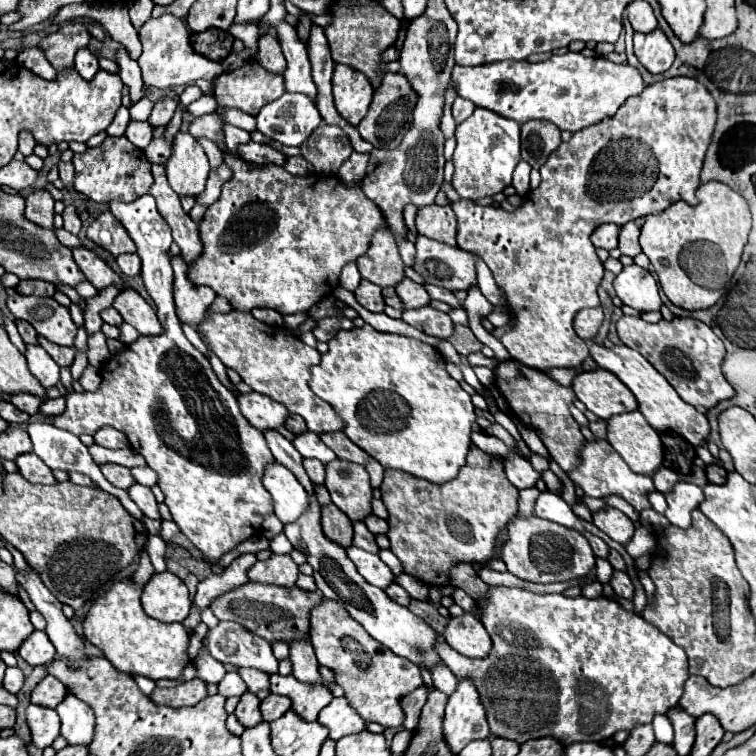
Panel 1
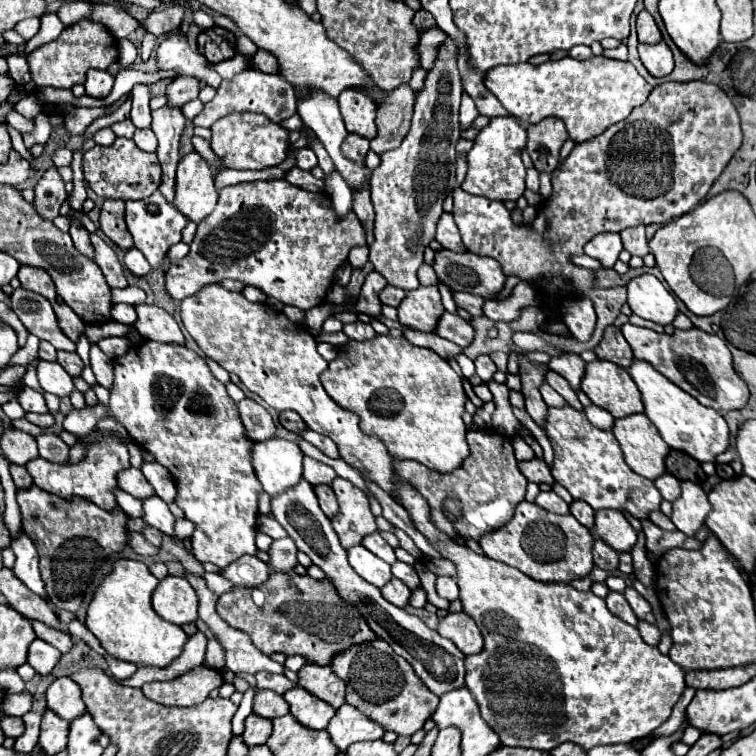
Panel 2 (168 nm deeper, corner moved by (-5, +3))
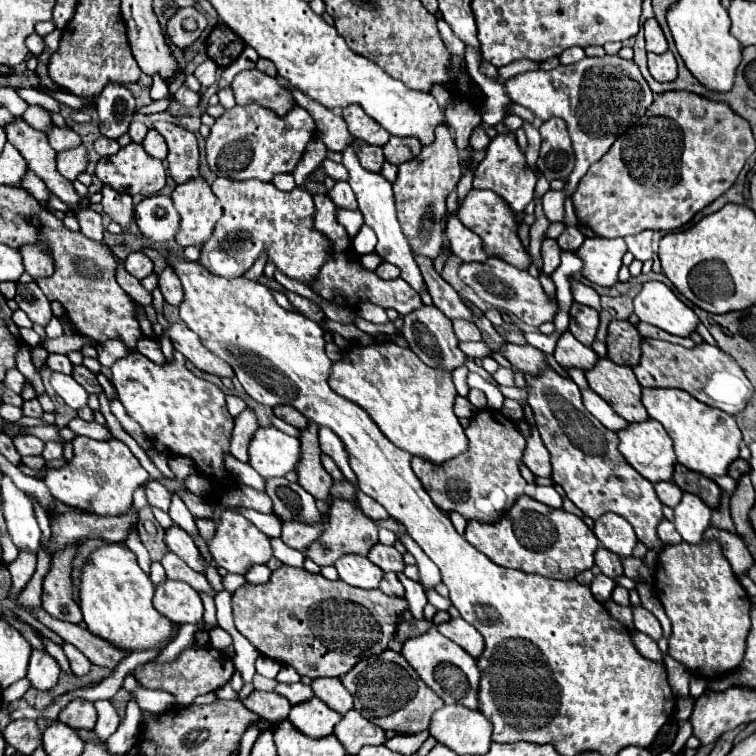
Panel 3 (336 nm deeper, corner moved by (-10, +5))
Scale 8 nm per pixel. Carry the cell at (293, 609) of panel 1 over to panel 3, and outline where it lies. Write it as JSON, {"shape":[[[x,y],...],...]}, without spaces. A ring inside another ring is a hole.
{"shape":[[[282,565],[272,571],[272,577],[264,585],[244,583],[232,593],[232,611],[236,629],[266,657],[292,665],[300,675],[316,677],[340,677],[348,673],[360,659],[388,649],[388,641],[396,631],[396,615],[408,609],[406,599],[386,597],[380,589],[358,589],[346,585],[344,581],[330,581],[322,575],[308,573],[306,569],[296,569]]]}

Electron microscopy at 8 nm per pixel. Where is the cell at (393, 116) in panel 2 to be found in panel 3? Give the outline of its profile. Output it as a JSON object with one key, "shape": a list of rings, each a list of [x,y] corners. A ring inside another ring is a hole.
{"shape":[[[390,137],[390,141],[382,147],[384,149],[384,157],[386,161],[398,165],[398,163],[404,163],[412,157],[416,157],[420,153],[420,147],[418,145],[418,139],[416,137]]]}

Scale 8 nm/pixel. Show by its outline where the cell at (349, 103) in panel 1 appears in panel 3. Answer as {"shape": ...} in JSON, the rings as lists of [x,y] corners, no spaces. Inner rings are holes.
{"shape":[[[348,105],[342,113],[350,133],[356,137],[356,139],[362,139],[370,145],[384,145],[390,137],[390,133],[386,133],[386,129],[382,129],[372,117],[368,117],[360,105]]]}

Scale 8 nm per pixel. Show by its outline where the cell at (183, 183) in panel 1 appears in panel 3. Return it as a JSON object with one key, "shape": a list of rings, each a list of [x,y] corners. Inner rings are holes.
{"shape":[[[198,177],[198,181],[178,185],[172,191],[172,201],[182,217],[176,243],[180,247],[202,245],[212,235],[216,221],[222,217],[222,205],[218,197],[214,197],[208,181]]]}

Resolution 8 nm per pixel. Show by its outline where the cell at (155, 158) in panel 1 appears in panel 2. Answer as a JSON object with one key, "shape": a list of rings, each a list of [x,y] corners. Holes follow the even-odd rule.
{"shape":[[[245,69],[245,71],[237,73],[233,79],[221,83],[215,97],[209,103],[205,103],[201,115],[197,115],[193,119],[193,123],[201,125],[201,127],[211,127],[217,119],[221,119],[233,111],[257,111],[257,113],[267,115],[275,123],[279,123],[297,113],[297,97],[295,97],[293,87],[289,87],[281,79],[279,73],[265,75],[265,73],[259,73],[257,69]]]}

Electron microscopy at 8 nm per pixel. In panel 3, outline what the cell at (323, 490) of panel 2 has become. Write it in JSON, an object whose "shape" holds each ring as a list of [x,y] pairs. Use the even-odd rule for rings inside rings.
{"shape":[[[310,423],[304,431],[300,431],[300,443],[302,443],[302,459],[298,463],[298,483],[314,495],[318,501],[330,499],[330,489],[334,485],[332,477],[322,469],[320,463],[320,445],[318,445],[318,425]]]}

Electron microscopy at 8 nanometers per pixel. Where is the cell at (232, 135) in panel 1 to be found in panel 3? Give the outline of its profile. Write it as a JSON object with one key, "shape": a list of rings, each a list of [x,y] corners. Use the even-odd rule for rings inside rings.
{"shape":[[[236,105],[228,109],[210,129],[210,137],[206,139],[206,159],[210,169],[218,177],[228,179],[258,179],[272,181],[276,173],[294,171],[300,161],[306,143],[314,135],[312,117],[306,109],[296,105],[284,117],[278,117],[274,111],[264,109],[260,105]]]}

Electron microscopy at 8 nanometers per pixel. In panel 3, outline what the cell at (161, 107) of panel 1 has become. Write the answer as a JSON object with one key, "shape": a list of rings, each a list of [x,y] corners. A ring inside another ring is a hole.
{"shape":[[[206,59],[196,71],[194,71],[194,77],[200,81],[202,89],[208,89],[214,81],[216,81],[216,63],[212,59]]]}

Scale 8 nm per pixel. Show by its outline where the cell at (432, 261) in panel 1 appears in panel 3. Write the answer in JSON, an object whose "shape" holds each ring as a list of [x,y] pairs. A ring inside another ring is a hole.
{"shape":[[[490,257],[484,263],[462,263],[458,269],[458,275],[468,287],[472,287],[476,291],[476,295],[482,301],[490,303],[498,311],[508,311],[508,313],[518,315],[518,319],[522,319],[528,325],[540,327],[542,323],[552,321],[558,311],[558,303],[550,301],[546,297],[538,279],[534,279],[528,271],[522,271],[502,259]]]}

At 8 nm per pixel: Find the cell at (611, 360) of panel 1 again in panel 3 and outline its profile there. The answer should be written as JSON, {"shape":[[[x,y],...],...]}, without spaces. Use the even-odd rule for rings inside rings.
{"shape":[[[644,387],[642,403],[648,415],[660,421],[666,433],[672,437],[674,451],[678,453],[678,463],[682,463],[684,467],[698,471],[706,477],[716,477],[716,475],[726,475],[728,465],[734,459],[738,459],[738,445],[742,441],[742,433],[732,415],[726,415],[720,409],[700,403],[682,389]]]}

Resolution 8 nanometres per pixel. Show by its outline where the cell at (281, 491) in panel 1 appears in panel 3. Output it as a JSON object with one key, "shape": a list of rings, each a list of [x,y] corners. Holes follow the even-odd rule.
{"shape":[[[262,427],[254,433],[250,447],[250,465],[264,477],[284,477],[290,471],[296,471],[296,465],[302,455],[300,441],[282,433],[276,427]]]}

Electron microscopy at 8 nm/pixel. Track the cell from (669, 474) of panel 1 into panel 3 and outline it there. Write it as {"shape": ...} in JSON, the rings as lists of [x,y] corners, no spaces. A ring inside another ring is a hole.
{"shape":[[[674,481],[656,483],[654,489],[656,489],[658,499],[660,499],[664,505],[668,505],[668,507],[678,505],[678,501],[682,499],[682,489],[678,489],[678,485],[674,485]]]}

